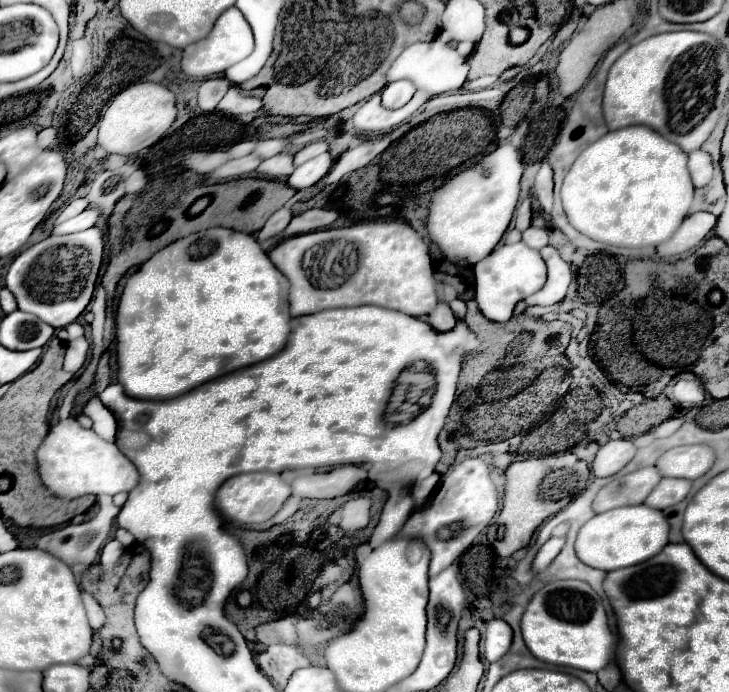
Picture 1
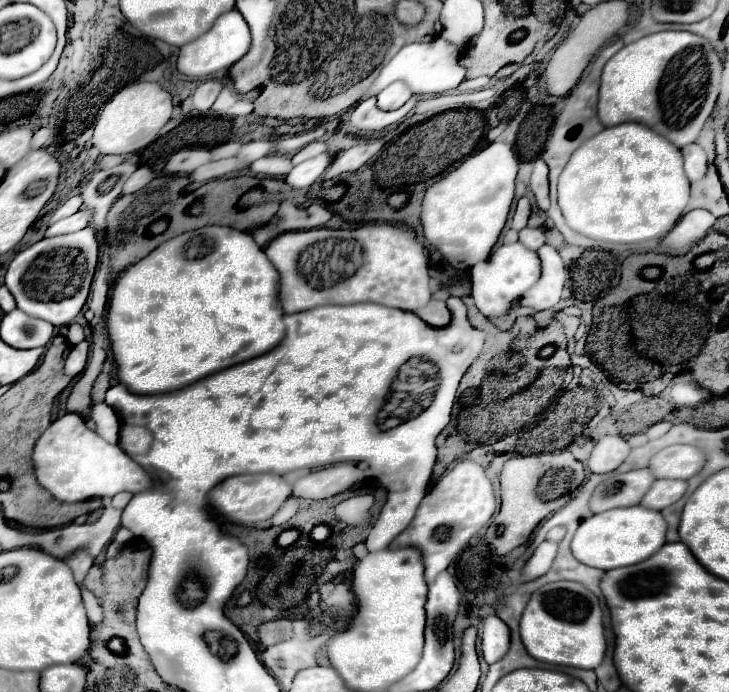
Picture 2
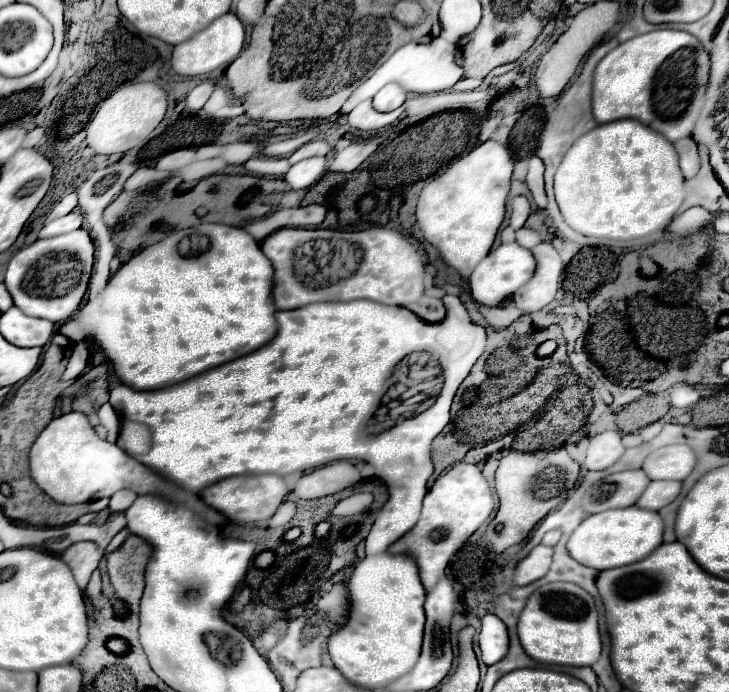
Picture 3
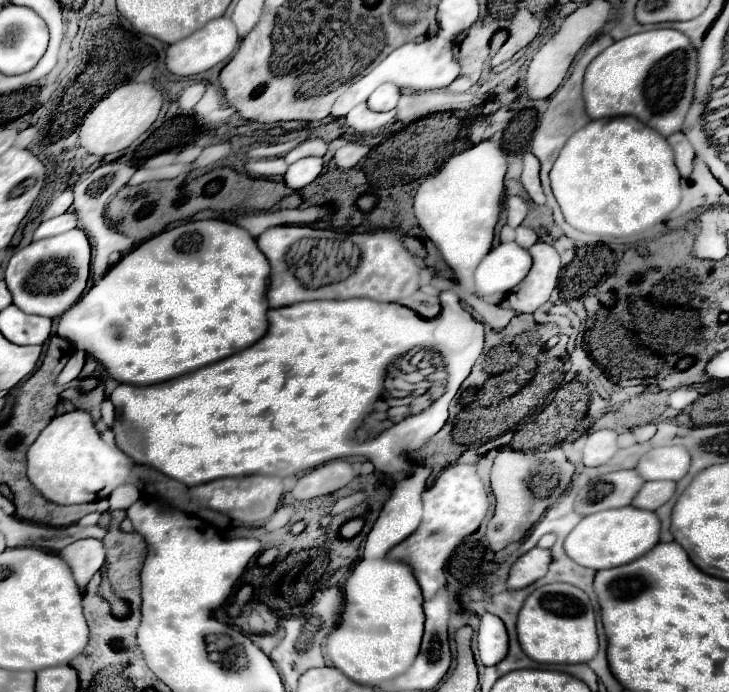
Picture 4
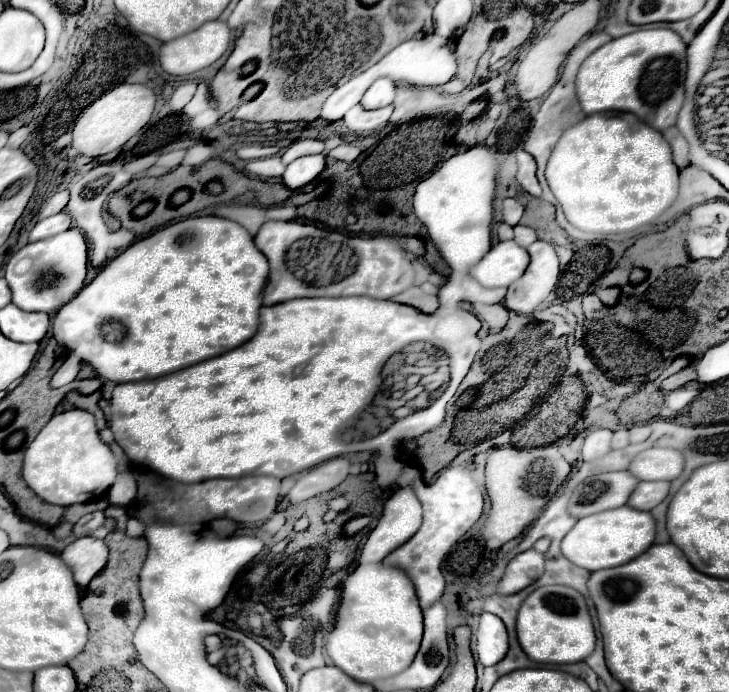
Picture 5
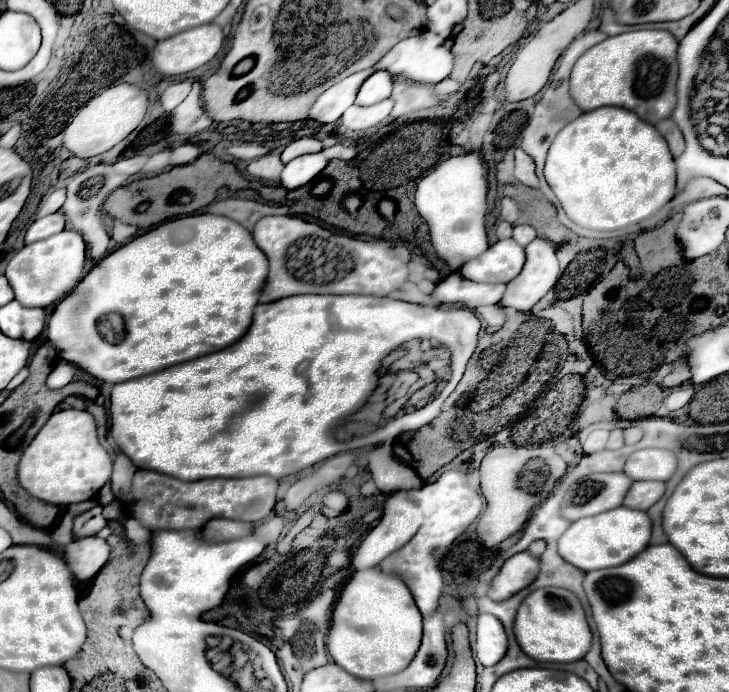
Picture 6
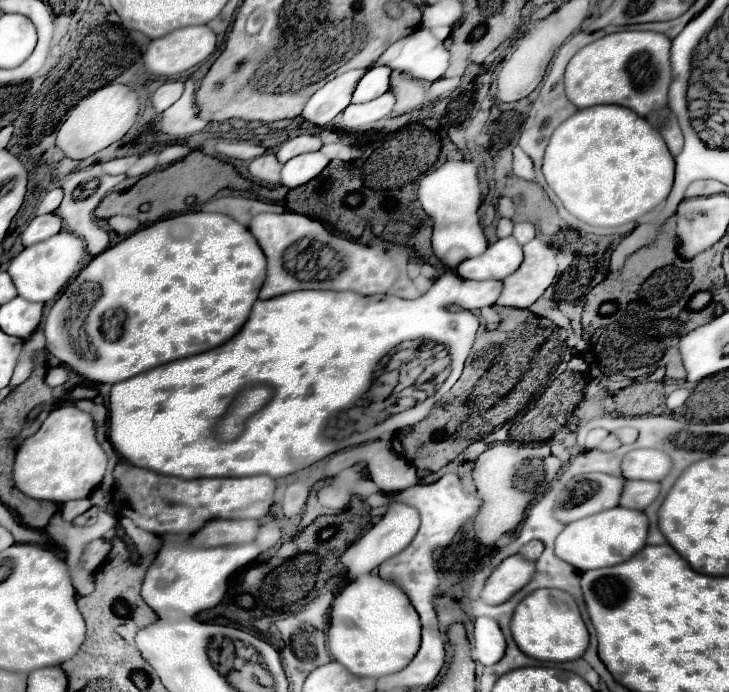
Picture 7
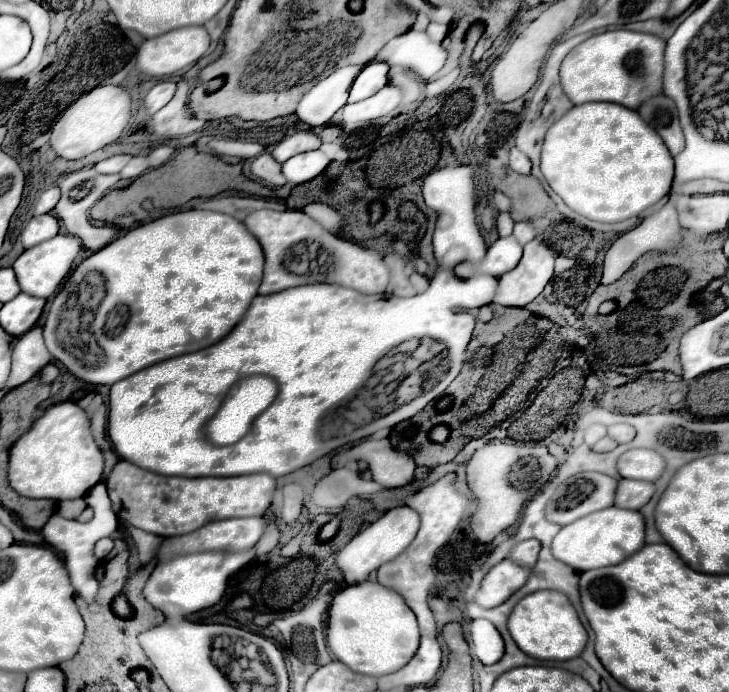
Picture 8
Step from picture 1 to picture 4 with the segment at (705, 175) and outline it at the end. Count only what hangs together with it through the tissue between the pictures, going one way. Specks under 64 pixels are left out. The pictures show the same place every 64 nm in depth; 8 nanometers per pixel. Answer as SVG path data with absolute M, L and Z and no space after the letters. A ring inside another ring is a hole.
M676 132L672 136L668 136L670 146L674 148L674 156L676 156L676 166L680 170L682 176L688 176L692 172L692 164L694 164L694 150L692 144L688 142L688 138L682 132Z

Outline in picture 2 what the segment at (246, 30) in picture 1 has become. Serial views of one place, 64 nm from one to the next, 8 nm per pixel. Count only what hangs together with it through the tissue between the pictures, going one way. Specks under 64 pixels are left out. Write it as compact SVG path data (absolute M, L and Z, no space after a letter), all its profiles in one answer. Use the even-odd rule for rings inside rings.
M230 10L230 12L222 14L208 32L204 32L196 40L192 40L180 48L176 68L178 68L178 72L182 72L190 78L204 78L218 70L228 70L244 54L248 54L250 46L252 46L252 36L250 36L250 28L248 28L246 20L242 18L242 14L238 10Z

